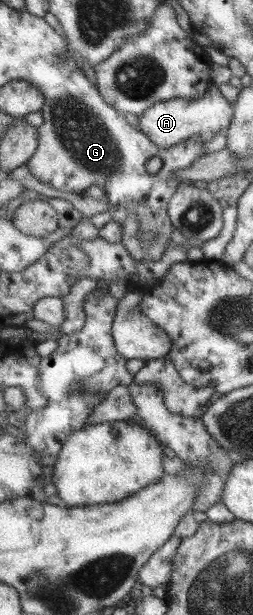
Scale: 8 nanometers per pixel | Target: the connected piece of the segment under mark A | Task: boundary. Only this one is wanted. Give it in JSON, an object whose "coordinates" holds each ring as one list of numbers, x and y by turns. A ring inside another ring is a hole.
{"coordinates":[[213,83,201,99,175,98,151,105,138,116,139,131,147,134,149,139,159,147,173,147,191,135,200,136,202,133,221,133,226,131,233,119,233,103,223,97,218,84]]}

